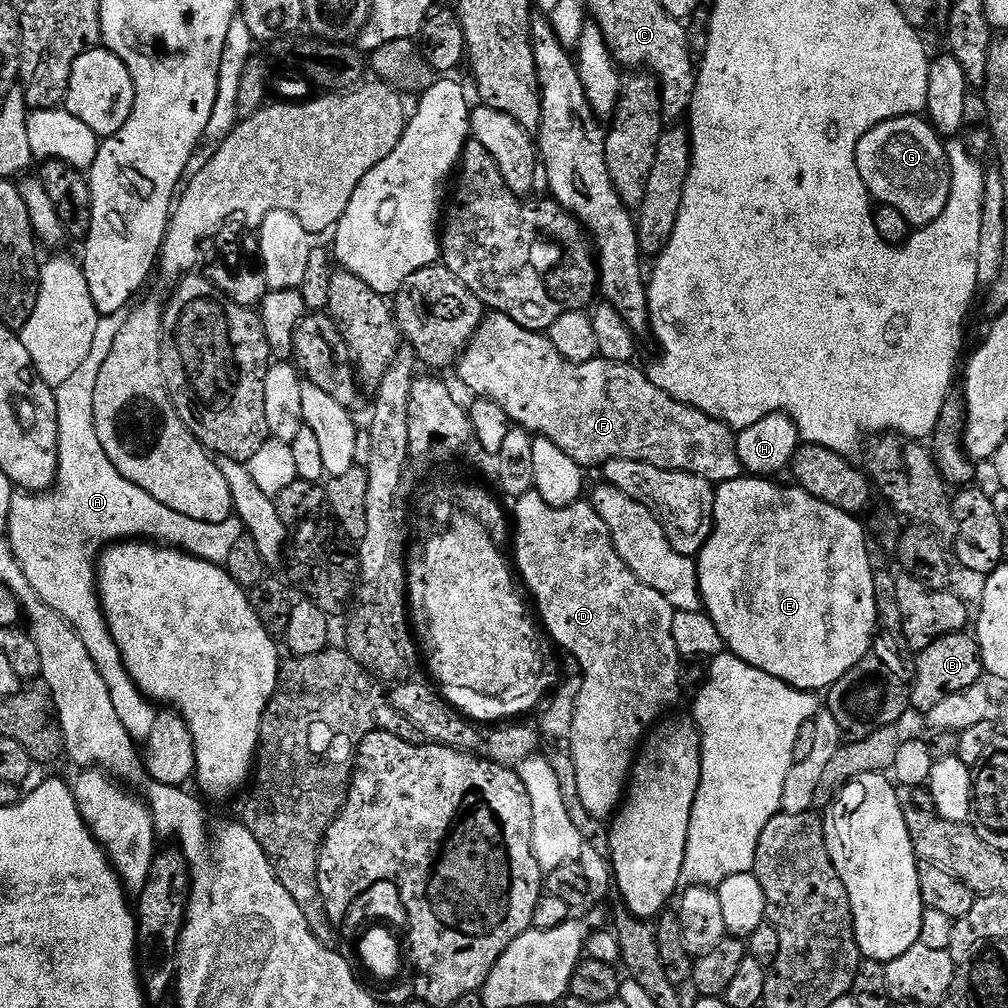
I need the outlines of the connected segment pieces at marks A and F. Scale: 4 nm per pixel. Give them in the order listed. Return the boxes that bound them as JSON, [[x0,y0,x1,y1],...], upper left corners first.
[[6,308,244,730],[458,311,746,486]]

